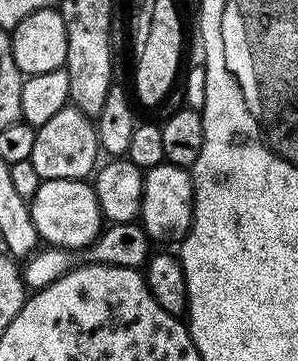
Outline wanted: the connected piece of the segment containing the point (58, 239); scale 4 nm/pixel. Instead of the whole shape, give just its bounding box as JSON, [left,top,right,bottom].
[28,179,106,250]

